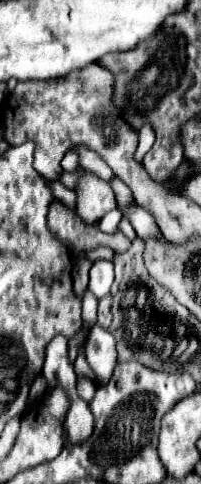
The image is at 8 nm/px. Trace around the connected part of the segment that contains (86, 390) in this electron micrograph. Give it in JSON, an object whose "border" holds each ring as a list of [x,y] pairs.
{"border":[[[79,375],[79,377],[77,377],[77,391],[79,391],[79,397],[81,397],[81,399],[91,401],[93,395],[95,395],[95,391],[97,391],[97,385],[95,385],[89,377]]]}

